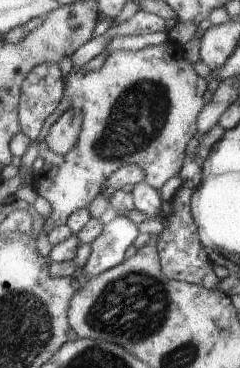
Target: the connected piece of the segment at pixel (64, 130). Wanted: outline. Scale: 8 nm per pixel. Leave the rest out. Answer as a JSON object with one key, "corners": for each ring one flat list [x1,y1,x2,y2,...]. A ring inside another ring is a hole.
{"corners":[[80,108,68,109,62,116,56,115,45,139,48,148,58,155,68,154,76,147,83,122,84,112]]}

